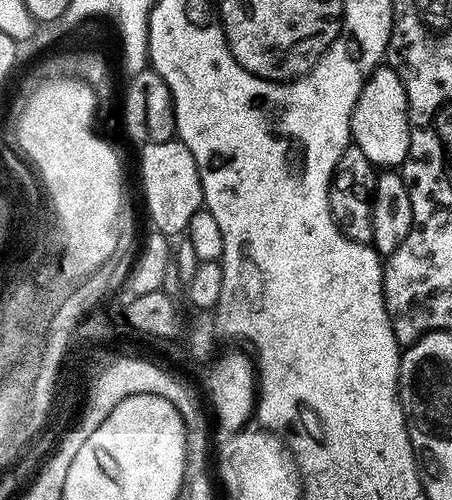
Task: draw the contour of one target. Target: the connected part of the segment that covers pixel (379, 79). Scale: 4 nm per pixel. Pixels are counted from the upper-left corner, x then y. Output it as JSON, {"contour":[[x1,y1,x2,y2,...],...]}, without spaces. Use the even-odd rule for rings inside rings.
{"contour":[[381,66,366,77,350,117,350,136,377,169,396,170,403,165,410,150,408,95,395,67]]}

